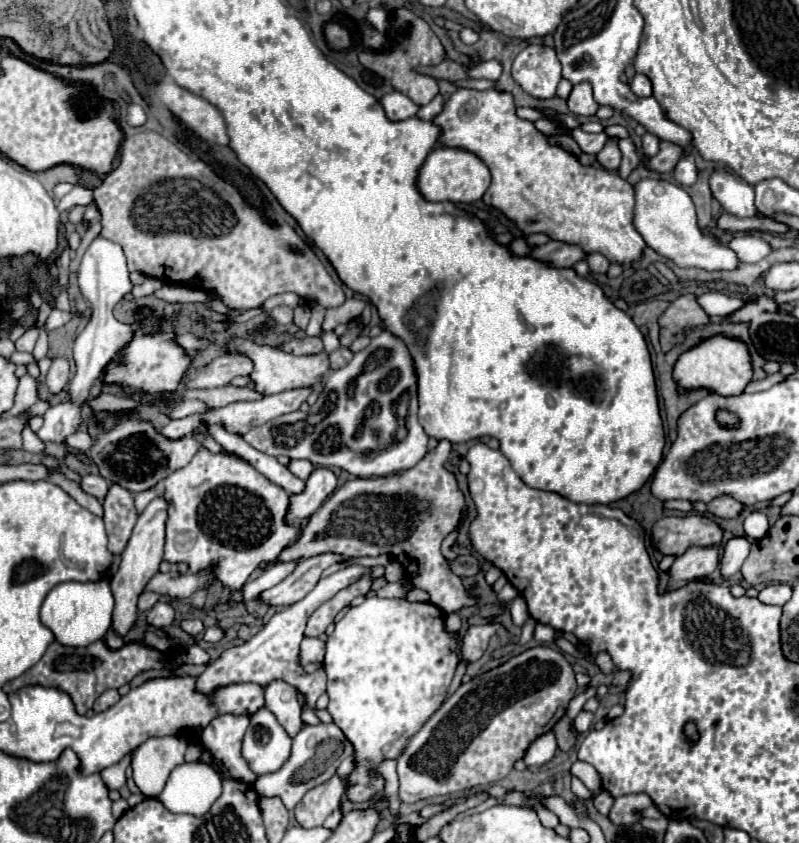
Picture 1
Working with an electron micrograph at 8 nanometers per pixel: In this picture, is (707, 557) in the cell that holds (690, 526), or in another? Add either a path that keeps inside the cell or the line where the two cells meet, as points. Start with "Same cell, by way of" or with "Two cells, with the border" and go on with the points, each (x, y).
Two cells, with the border (676, 557), (680, 556), (681, 554), (684, 554), (685, 550), (687, 550), (687, 548), (690, 548), (691, 546), (710, 547), (711, 544), (721, 545)

